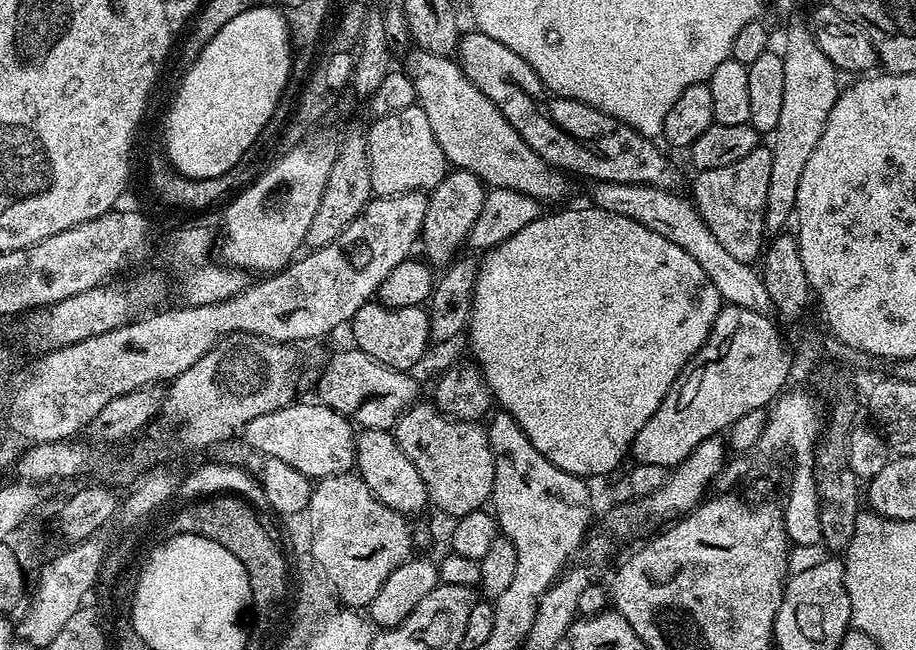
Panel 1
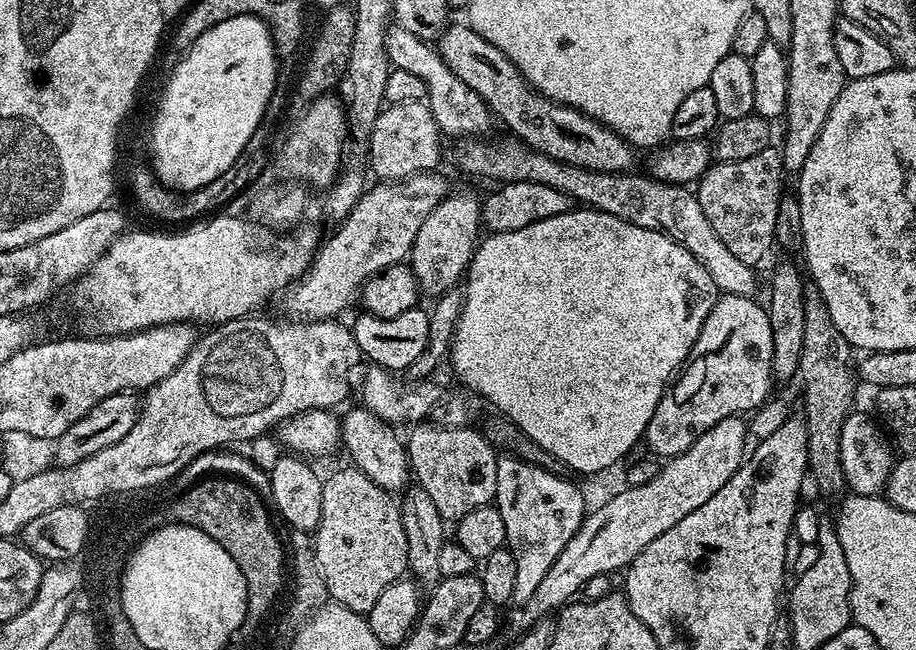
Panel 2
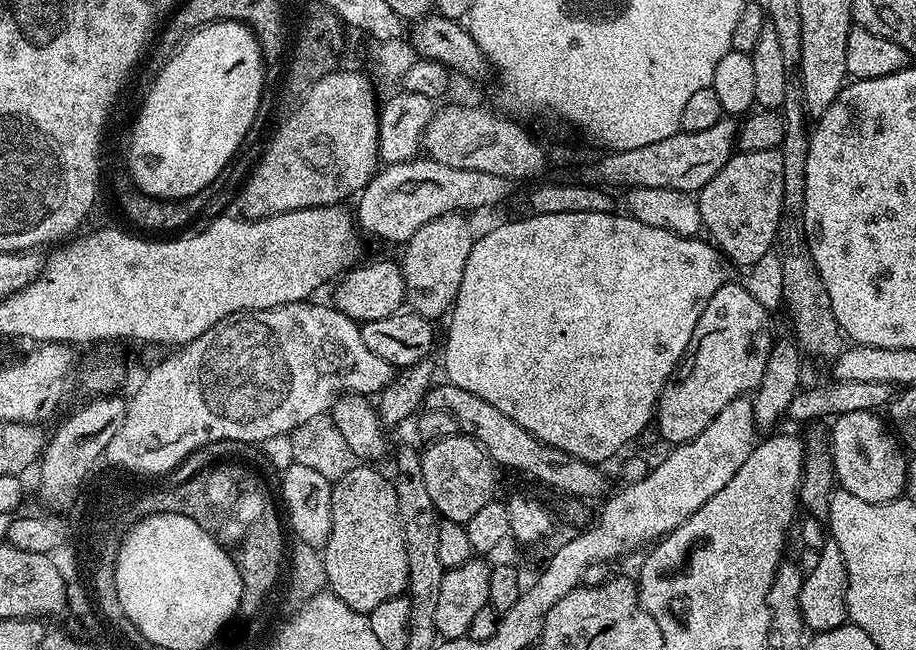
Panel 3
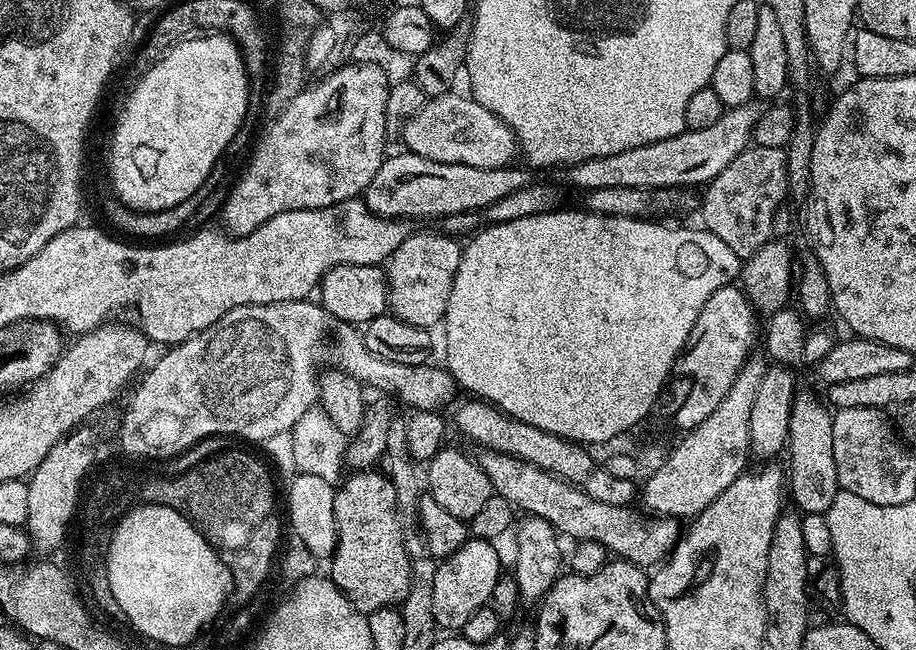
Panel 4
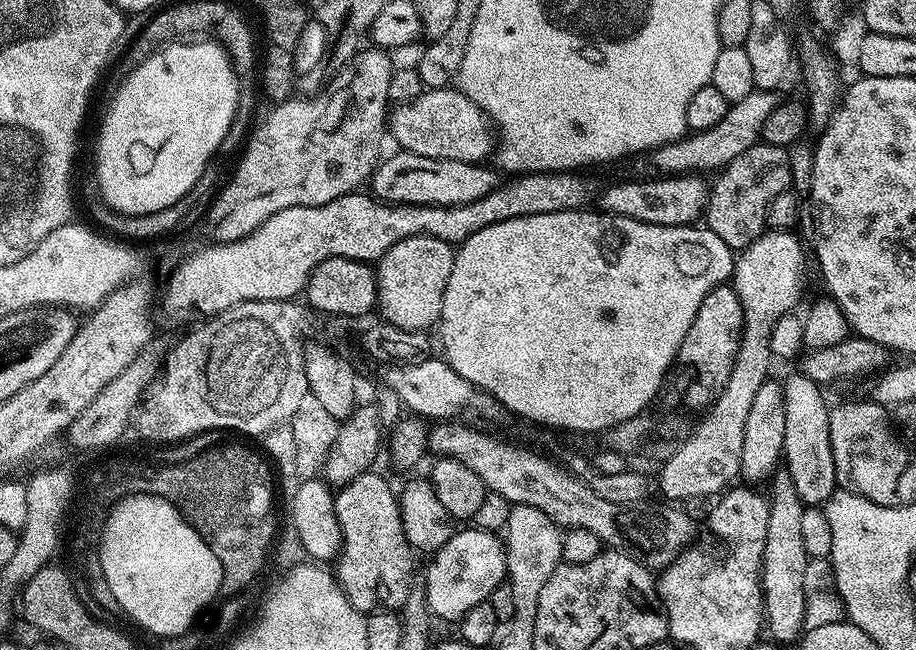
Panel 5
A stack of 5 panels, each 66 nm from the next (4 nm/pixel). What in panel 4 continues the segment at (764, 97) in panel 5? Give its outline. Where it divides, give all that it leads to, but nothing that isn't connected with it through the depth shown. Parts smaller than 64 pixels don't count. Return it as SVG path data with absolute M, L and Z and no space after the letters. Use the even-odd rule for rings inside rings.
M756 102L725 108L722 118L702 130L693 128L680 132L674 138L662 138L662 142L650 142L634 150L622 150L622 154L606 154L606 158L590 158L586 162L569 164L559 169L558 175L566 183L585 188L585 193L610 186L627 188L680 188L684 184L707 186L714 177L722 174L738 154L753 143L752 131L758 122L762 108Z

